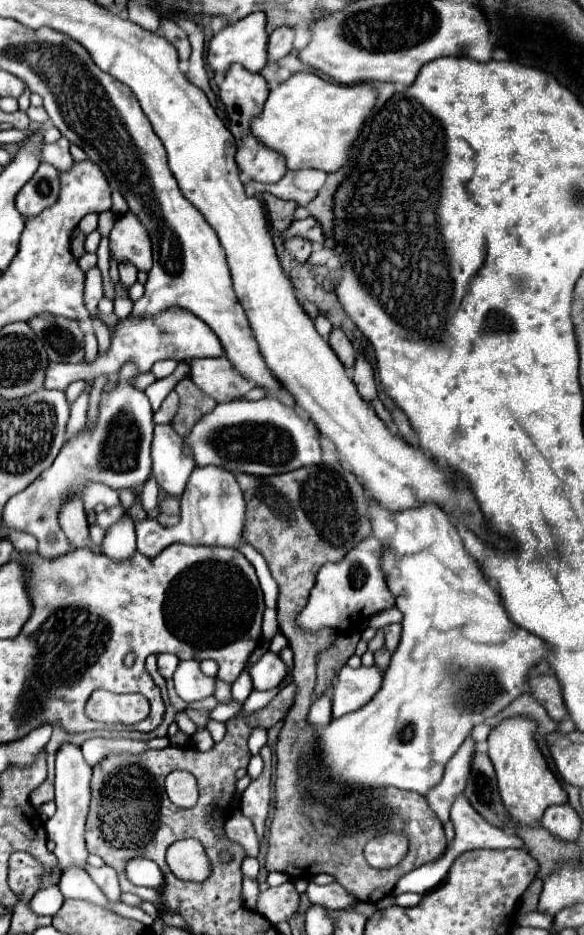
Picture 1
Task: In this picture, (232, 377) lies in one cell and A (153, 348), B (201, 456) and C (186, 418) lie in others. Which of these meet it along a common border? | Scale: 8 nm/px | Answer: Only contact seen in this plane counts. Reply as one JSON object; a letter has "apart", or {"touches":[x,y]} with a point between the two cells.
{"A":{"touches":[205,357]},"B":{"touches":[231,400]},"C":{"touches":[202,389]}}

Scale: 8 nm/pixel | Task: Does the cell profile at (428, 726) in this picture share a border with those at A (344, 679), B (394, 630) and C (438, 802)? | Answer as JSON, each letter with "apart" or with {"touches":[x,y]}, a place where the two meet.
{"A":{"touches":[367,701]},"B":{"touches":[401,638]},"C":{"touches":[445,765]}}

